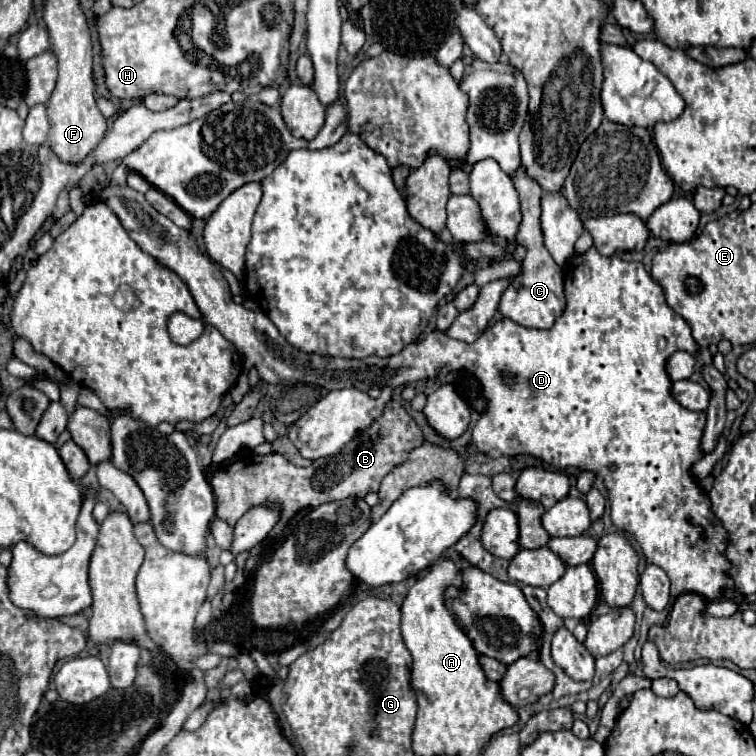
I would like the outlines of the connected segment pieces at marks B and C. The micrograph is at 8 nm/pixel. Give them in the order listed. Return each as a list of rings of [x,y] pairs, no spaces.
[[[389,401],[383,409],[383,415],[375,419],[369,429],[361,431],[361,437],[355,437],[347,443],[337,455],[317,459],[309,467],[295,467],[283,455],[247,455],[237,459],[227,469],[217,471],[209,483],[213,487],[215,501],[219,499],[217,517],[223,519],[229,527],[241,519],[241,515],[253,505],[275,503],[281,507],[283,531],[287,521],[291,521],[305,507],[319,507],[323,503],[347,499],[347,497],[365,497],[369,491],[379,491],[381,479],[397,465],[401,465],[407,455],[423,443],[423,431],[417,427],[413,417],[397,401]]]
[[[519,167],[515,171],[515,175],[511,175],[515,189],[519,191],[519,199],[521,199],[521,211],[523,211],[523,223],[521,229],[517,233],[517,241],[523,243],[527,247],[527,257],[523,259],[523,269],[521,275],[517,275],[511,285],[505,289],[501,303],[499,303],[499,311],[503,313],[503,317],[523,325],[523,327],[531,327],[531,329],[551,329],[555,325],[555,319],[559,319],[559,315],[563,315],[565,311],[565,295],[563,295],[563,273],[561,267],[551,259],[549,251],[543,245],[543,233],[541,233],[541,195],[543,189],[539,187],[539,183],[535,183],[535,179],[531,179],[523,167]]]

